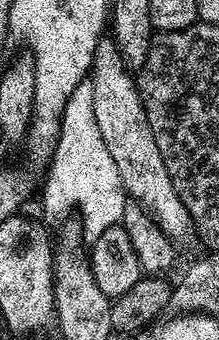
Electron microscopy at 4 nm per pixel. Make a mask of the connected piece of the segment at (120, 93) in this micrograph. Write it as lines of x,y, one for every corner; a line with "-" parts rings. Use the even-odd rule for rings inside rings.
102,36
97,39
91,85
95,124
103,135
103,144
107,144
107,152
111,152
111,160
115,160
115,168
119,170
119,180
126,195
136,205
147,210
158,228
172,238
174,243
181,244
184,238
192,239
195,234
193,221
171,184
171,176
167,176
167,164
163,164
159,144
155,144
155,136
147,124
147,112
143,112
137,79
125,65
112,37

